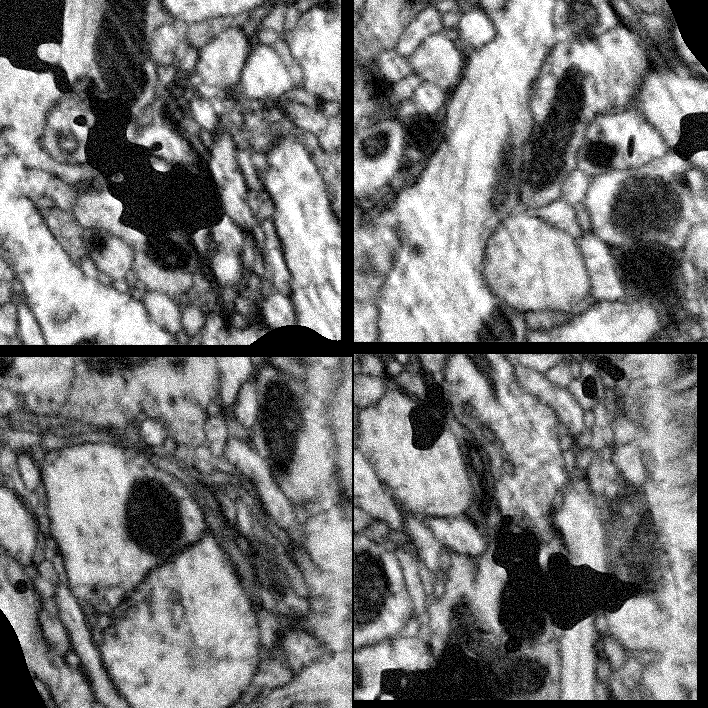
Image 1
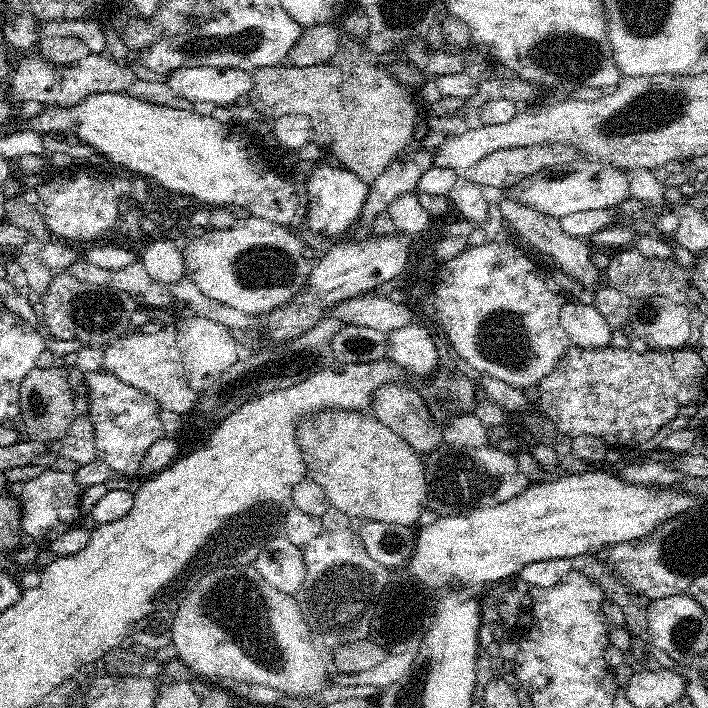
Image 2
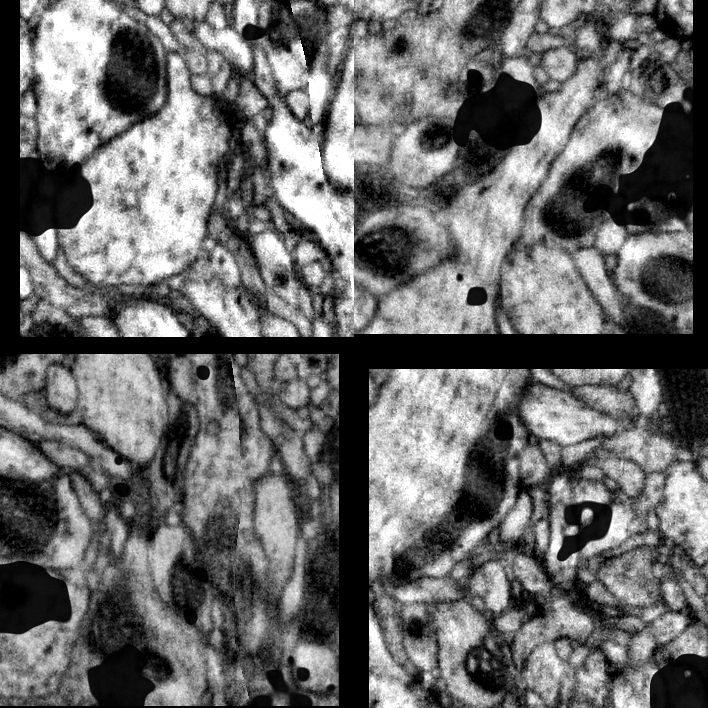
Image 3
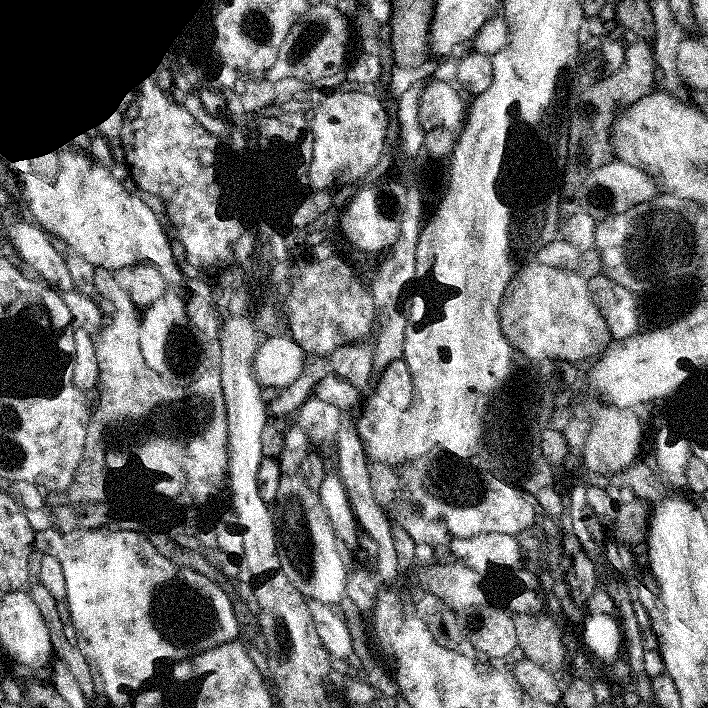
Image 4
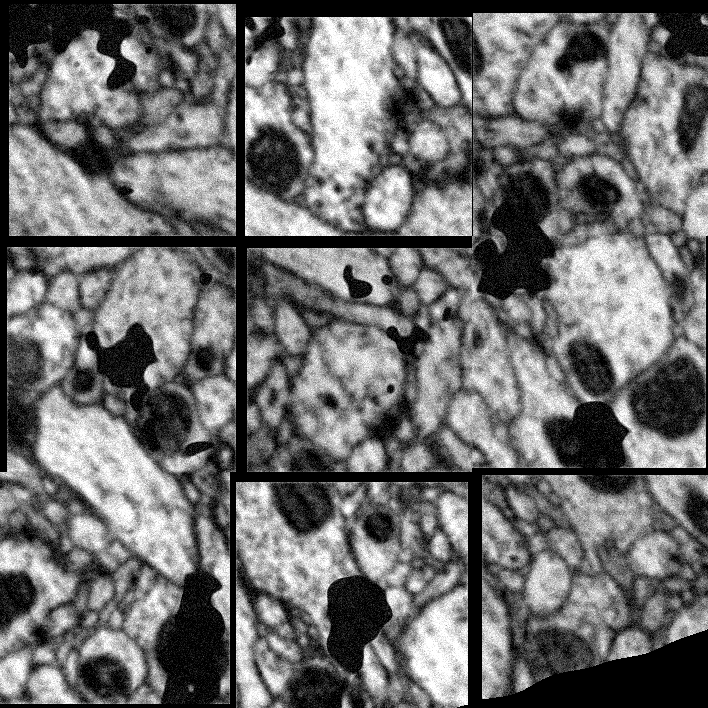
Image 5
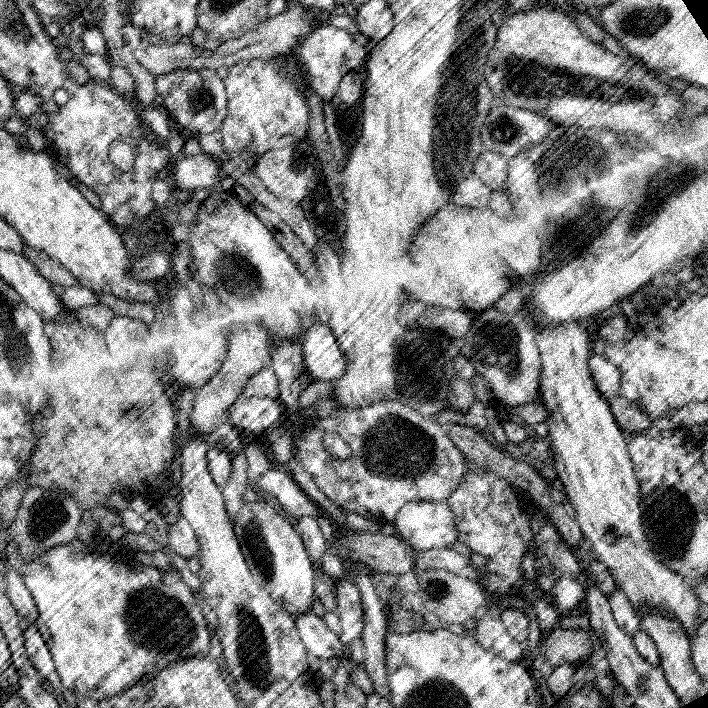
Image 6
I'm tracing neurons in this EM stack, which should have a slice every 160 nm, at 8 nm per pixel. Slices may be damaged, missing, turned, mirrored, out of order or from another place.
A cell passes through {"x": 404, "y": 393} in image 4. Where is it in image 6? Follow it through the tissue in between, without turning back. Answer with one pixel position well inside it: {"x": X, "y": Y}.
{"x": 323, "y": 356}

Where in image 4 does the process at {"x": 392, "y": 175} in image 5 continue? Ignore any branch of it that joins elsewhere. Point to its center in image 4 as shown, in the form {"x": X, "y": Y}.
{"x": 279, "y": 361}

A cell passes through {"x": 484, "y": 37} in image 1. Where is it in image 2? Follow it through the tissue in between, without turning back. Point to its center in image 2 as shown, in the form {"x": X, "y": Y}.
{"x": 115, "y": 505}

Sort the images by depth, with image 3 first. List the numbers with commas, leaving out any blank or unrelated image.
3, 1, 4, 6, 2, 5

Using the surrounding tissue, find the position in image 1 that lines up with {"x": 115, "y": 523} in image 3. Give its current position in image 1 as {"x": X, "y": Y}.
{"x": 436, "y": 574}

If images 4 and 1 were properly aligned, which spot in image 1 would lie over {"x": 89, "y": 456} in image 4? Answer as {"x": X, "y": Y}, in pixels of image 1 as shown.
{"x": 76, "y": 370}

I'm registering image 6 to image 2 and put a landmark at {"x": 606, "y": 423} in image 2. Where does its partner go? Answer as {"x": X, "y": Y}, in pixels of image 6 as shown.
{"x": 509, "y": 496}

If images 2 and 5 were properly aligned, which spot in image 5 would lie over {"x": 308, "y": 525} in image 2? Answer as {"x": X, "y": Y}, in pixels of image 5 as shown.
{"x": 59, "y": 309}

